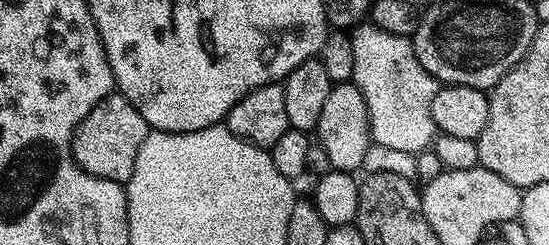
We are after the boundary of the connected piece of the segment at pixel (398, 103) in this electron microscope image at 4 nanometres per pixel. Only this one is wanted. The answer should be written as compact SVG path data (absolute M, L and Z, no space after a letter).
M362 22L354 26L351 36L354 57L351 81L359 88L367 104L369 135L373 143L394 152L404 152L409 156L415 156L429 149L438 133L430 112L430 105L433 104L440 84L432 74L422 68L413 50L411 39L405 35L388 33L371 22Z

